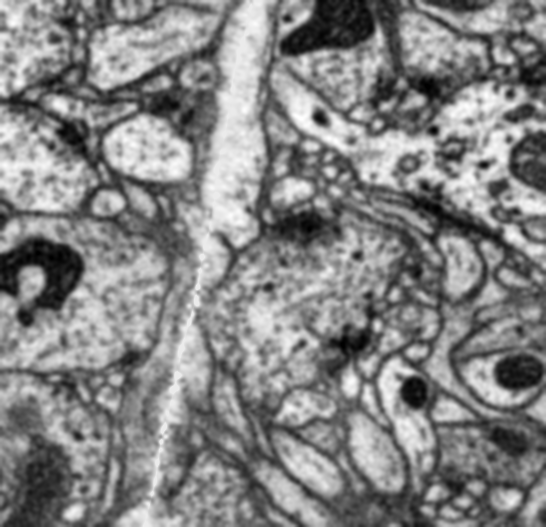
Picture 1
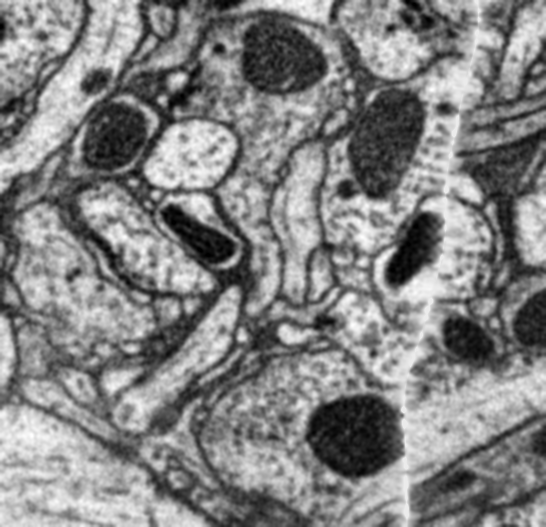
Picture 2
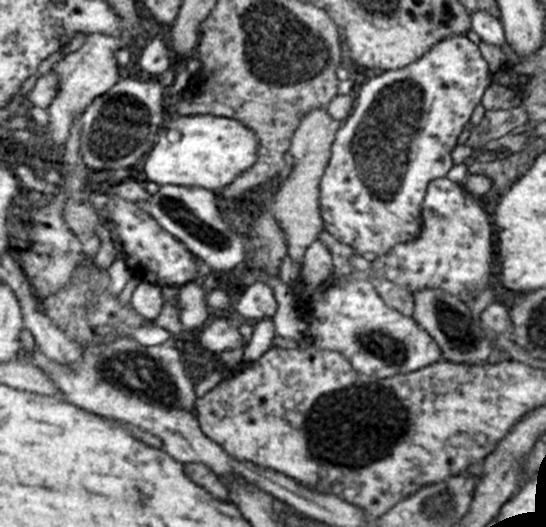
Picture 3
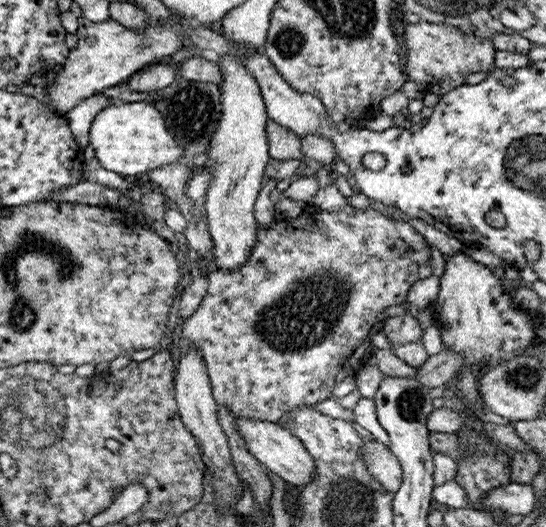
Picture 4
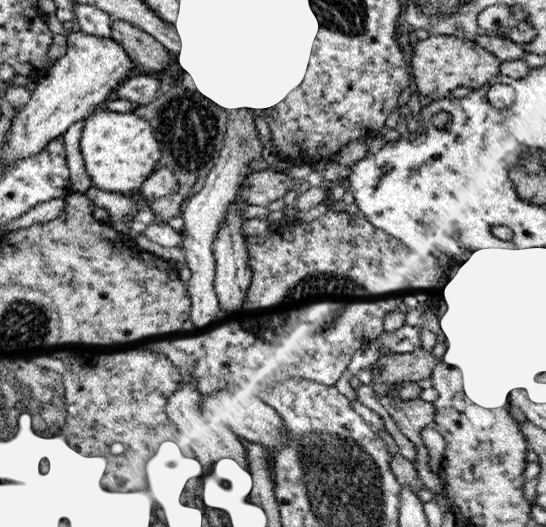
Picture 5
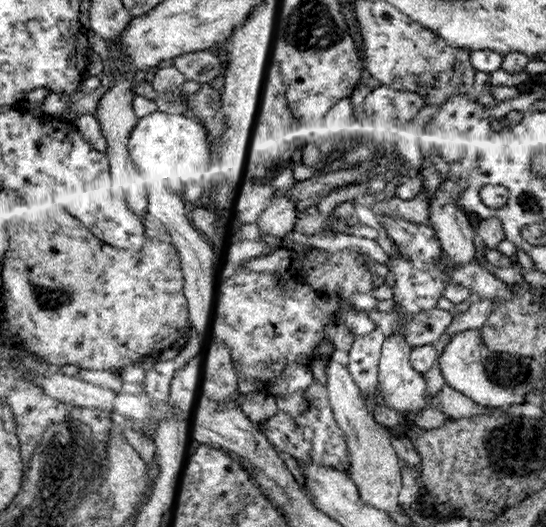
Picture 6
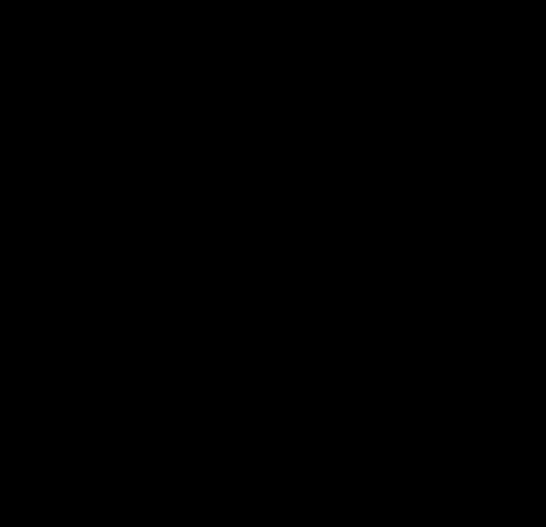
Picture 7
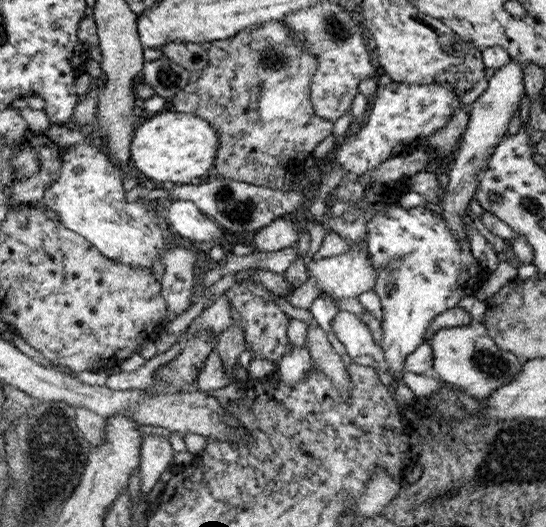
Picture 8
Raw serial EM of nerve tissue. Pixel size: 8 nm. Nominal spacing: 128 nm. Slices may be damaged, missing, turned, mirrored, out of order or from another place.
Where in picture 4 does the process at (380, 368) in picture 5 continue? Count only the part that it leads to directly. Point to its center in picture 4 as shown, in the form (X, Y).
(438, 369)

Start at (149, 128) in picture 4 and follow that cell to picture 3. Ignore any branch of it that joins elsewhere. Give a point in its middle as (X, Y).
(200, 151)

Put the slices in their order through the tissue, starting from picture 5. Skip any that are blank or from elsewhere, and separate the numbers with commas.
5, 4, 1, 6, 8, 2, 3

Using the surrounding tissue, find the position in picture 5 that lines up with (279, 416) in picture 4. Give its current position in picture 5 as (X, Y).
(278, 397)

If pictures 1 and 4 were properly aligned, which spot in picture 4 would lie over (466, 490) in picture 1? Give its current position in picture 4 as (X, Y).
(464, 496)

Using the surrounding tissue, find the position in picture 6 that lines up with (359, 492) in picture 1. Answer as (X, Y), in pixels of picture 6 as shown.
(355, 496)

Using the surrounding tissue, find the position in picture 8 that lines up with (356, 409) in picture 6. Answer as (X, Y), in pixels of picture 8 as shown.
(357, 411)

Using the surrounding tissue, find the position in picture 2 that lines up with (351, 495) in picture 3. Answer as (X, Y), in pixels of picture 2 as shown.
(350, 502)

